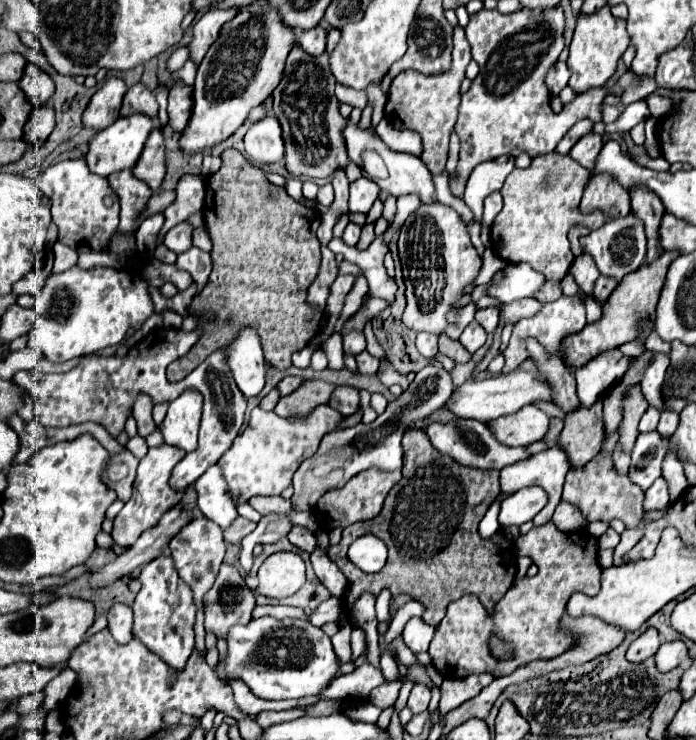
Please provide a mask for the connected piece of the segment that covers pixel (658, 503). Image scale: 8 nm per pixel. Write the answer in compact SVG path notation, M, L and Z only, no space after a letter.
M660 476L648 490L646 490L646 500L644 500L644 510L660 510L668 504L668 482Z

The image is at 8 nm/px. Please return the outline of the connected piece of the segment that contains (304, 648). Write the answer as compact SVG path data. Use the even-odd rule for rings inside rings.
M262 616L246 626L234 626L228 636L228 658L226 666L216 666L220 678L242 678L248 688L268 700L288 700L318 696L336 678L340 670L340 660L332 648L330 636L320 628L308 624L300 618L276 620Z

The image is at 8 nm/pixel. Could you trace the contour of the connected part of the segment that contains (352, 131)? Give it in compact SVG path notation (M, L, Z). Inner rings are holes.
M348 124L344 130L344 140L346 140L346 148L348 148L348 156L354 162L354 156L358 156L358 164L364 170L364 176L372 178L380 190L392 194L392 196L402 196L402 194L416 194L420 196L420 200L424 204L432 204L434 202L434 180L432 180L432 172L426 168L426 164L412 154L404 154L404 152L394 152L390 150L378 136L372 136L368 130L360 130L354 124Z

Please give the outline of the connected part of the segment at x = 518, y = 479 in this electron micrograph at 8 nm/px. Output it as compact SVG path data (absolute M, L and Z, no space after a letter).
M558 446L546 448L546 450L538 452L538 454L532 454L526 460L518 460L518 462L514 462L510 466L504 466L500 470L500 488L502 488L502 492L518 492L520 488L526 488L526 486L542 486L548 492L550 500L548 500L547 505L532 520L535 526L540 526L540 524L545 524L551 520L554 508L560 502L562 484L564 484L564 478L566 478L568 470L570 470L568 458L566 458L566 454L560 448Z

